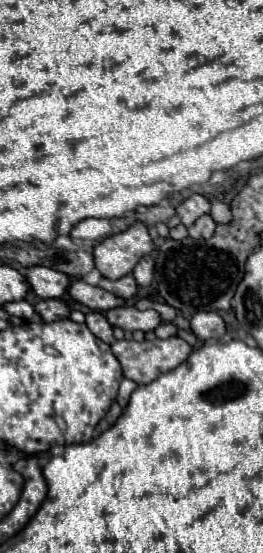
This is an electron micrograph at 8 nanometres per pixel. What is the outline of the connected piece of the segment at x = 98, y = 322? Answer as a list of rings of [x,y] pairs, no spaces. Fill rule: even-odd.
[[[90,312],[86,314],[86,326],[90,328],[90,332],[100,338],[102,342],[106,344],[112,344],[114,342],[114,336],[112,336],[112,328],[108,324],[108,320],[104,318],[102,312]]]

